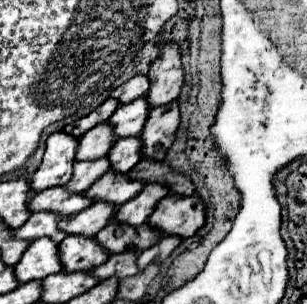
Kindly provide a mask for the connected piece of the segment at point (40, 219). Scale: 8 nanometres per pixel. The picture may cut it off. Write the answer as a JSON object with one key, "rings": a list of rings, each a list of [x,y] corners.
{"rings":[[[34,212],[30,216],[30,220],[16,230],[16,236],[22,238],[22,240],[36,240],[36,238],[42,238],[42,236],[48,236],[52,240],[56,240],[58,244],[68,236],[64,230],[58,228],[58,222],[60,222],[60,214],[56,212]]]}

